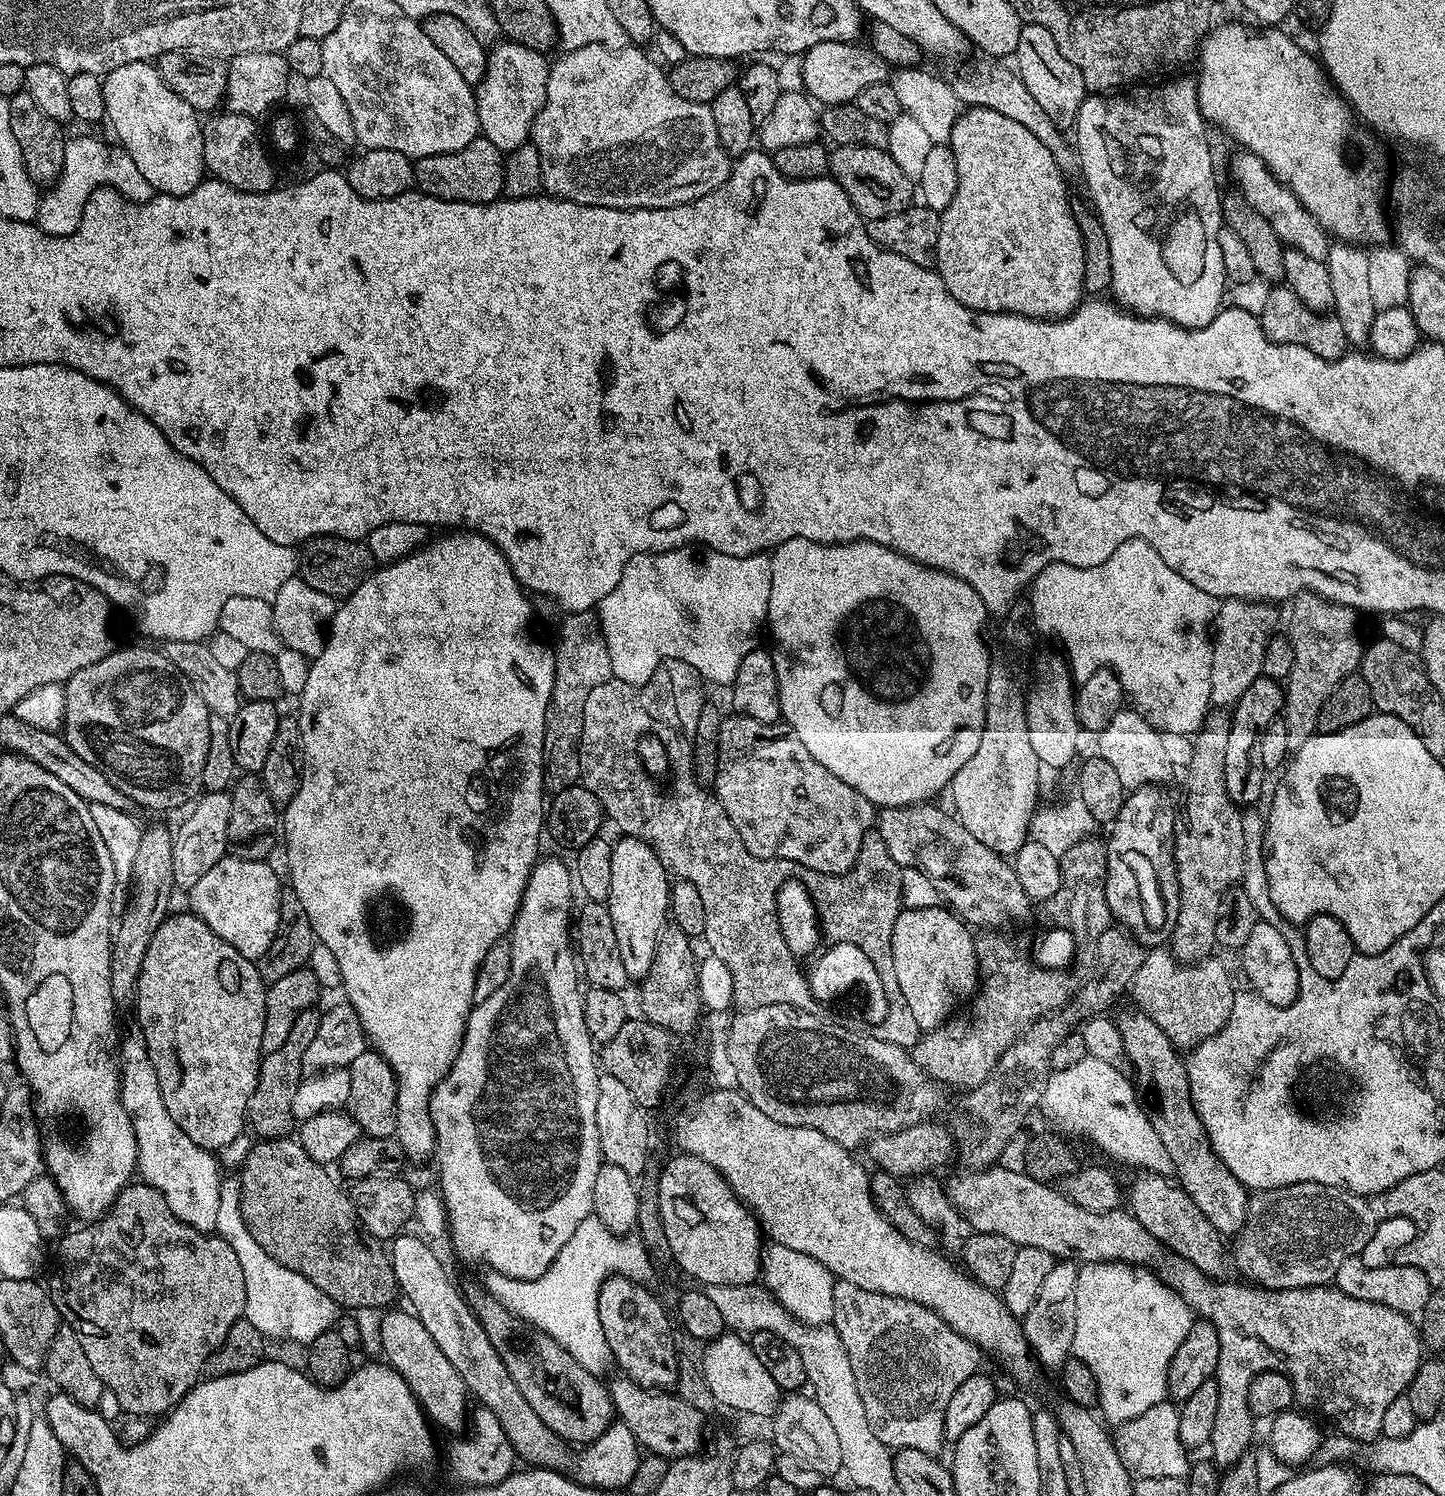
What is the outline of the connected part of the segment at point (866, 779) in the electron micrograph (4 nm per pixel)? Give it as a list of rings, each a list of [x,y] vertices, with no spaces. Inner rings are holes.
[[[790,538],[782,542],[771,553],[772,581],[770,582],[770,602],[768,603],[767,631],[772,631],[772,661],[778,674],[778,694],[780,695],[780,715],[788,724],[806,750],[817,762],[822,762],[834,778],[842,778],[846,786],[854,786],[858,794],[865,796],[877,809],[897,808],[931,801],[940,791],[952,783],[954,774],[970,762],[978,750],[978,738],[984,729],[984,699],[986,698],[986,678],[988,677],[988,648],[980,637],[980,627],[990,614],[978,598],[978,590],[953,572],[939,572],[925,564],[906,558],[893,548],[882,546],[869,540],[855,540],[849,544],[820,544],[806,538]]]

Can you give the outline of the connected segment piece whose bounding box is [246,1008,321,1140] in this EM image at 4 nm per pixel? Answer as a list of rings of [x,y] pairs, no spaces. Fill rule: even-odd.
[[[307,1008],[298,1014],[294,1026],[290,1029],[290,1035],[286,1042],[278,1046],[278,1050],[263,1053],[260,1062],[258,1082],[254,1086],[254,1094],[248,1103],[246,1124],[249,1129],[257,1132],[260,1140],[282,1140],[293,1131],[292,1103],[294,1094],[298,1094],[298,1086],[305,1079],[302,1066],[302,1054],[306,1054],[310,1042],[314,1042],[314,1034],[320,1032],[321,1013],[316,1008]]]

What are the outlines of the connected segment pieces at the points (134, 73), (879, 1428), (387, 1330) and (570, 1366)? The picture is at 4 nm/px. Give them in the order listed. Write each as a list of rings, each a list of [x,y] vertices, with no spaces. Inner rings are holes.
[[[135,60],[110,70],[103,82],[107,123],[112,123],[115,139],[134,158],[134,166],[138,166],[142,178],[165,196],[190,194],[206,176],[202,150],[204,129],[190,102],[182,102],[164,84],[159,67],[147,60]]]
[[[845,1280],[837,1282],[834,1286],[834,1306],[830,1324],[840,1335],[842,1346],[846,1346],[848,1351],[850,1370],[854,1370],[854,1386],[858,1386],[858,1398],[862,1398],[862,1410],[866,1414],[866,1422],[870,1422],[870,1430],[874,1430],[874,1438],[878,1438],[878,1442],[882,1442],[893,1450],[909,1448],[910,1450],[922,1450],[922,1454],[936,1456],[939,1453],[939,1448],[945,1447],[946,1444],[944,1411],[950,1402],[950,1394],[954,1394],[954,1390],[958,1390],[958,1386],[962,1386],[962,1382],[966,1382],[966,1378],[977,1375],[979,1368],[976,1367],[979,1366],[980,1359],[982,1359],[980,1349],[966,1338],[962,1338],[962,1334],[958,1334],[946,1322],[942,1322],[942,1318],[938,1318],[938,1314],[932,1308],[922,1306],[918,1302],[910,1302],[906,1298],[894,1298],[886,1294],[867,1292]]]
[[[389,1311],[381,1322],[381,1346],[379,1351],[383,1359],[394,1371],[402,1374],[402,1378],[410,1386],[410,1390],[419,1400],[429,1421],[433,1425],[445,1428],[448,1432],[456,1432],[465,1427],[470,1416],[470,1395],[465,1388],[462,1376],[447,1361],[445,1354],[438,1348],[425,1326],[411,1311]]]
[[[479,1283],[463,1285],[462,1293],[485,1328],[486,1336],[514,1378],[519,1393],[550,1430],[569,1445],[592,1444],[607,1432],[616,1416],[612,1395],[597,1373],[586,1370],[542,1330],[518,1319],[489,1296]]]

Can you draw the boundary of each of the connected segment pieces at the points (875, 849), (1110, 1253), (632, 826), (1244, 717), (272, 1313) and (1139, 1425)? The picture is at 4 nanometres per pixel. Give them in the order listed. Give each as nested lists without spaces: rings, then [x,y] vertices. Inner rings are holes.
[[[878,830],[867,832],[862,838],[862,848],[858,858],[850,871],[842,875],[826,875],[822,879],[816,878],[811,882],[811,896],[815,901],[819,912],[819,923],[821,933],[828,929],[828,883],[832,880],[832,892],[836,892],[836,886],[840,888],[840,904],[846,904],[842,926],[844,937],[848,944],[858,946],[874,962],[878,970],[878,978],[882,978],[884,997],[888,1000],[888,1008],[885,1012],[883,1022],[877,1025],[876,1035],[880,1040],[890,1040],[892,1044],[900,1048],[912,1049],[922,1035],[922,1029],[915,1021],[910,1006],[906,1004],[906,998],[902,995],[899,987],[898,974],[894,970],[894,950],[892,949],[892,935],[894,934],[894,922],[902,911],[903,886],[901,878],[901,867],[890,857],[890,850],[886,850],[886,842],[882,842],[882,836]]]
[[[991,1166],[983,1171],[969,1171],[967,1174],[964,1174],[961,1180],[954,1181],[952,1185],[949,1183],[946,1191],[948,1197],[952,1199],[953,1207],[960,1213],[963,1223],[967,1227],[969,1224],[972,1227],[971,1231],[973,1233],[1002,1234],[1002,1238],[1010,1238],[1010,1242],[1014,1242],[1018,1246],[1046,1250],[1046,1254],[1050,1254],[1053,1258],[1059,1258],[1064,1262],[1071,1260],[1079,1262],[1080,1264],[1119,1262],[1121,1264],[1135,1264],[1137,1266],[1152,1266],[1155,1260],[1160,1260],[1165,1256],[1164,1264],[1168,1267],[1168,1277],[1166,1276],[1167,1283],[1175,1292],[1180,1293],[1180,1297],[1188,1303],[1188,1307],[1192,1309],[1193,1313],[1199,1319],[1207,1320],[1209,1324],[1214,1326],[1214,1330],[1218,1330],[1218,1364],[1214,1377],[1216,1385],[1218,1386],[1218,1414],[1214,1417],[1214,1425],[1216,1426],[1215,1448],[1220,1448],[1224,1452],[1224,1416],[1228,1416],[1228,1420],[1240,1420],[1240,1416],[1250,1416],[1248,1410],[1248,1387],[1250,1386],[1250,1382],[1259,1372],[1281,1371],[1285,1367],[1283,1364],[1292,1364],[1290,1375],[1292,1378],[1292,1388],[1296,1392],[1297,1397],[1303,1398],[1303,1396],[1316,1395],[1320,1399],[1321,1406],[1328,1411],[1329,1418],[1337,1420],[1340,1423],[1339,1431],[1341,1433],[1357,1434],[1356,1432],[1360,1432],[1361,1437],[1359,1436],[1359,1439],[1364,1442],[1371,1442],[1380,1436],[1382,1418],[1386,1415],[1386,1410],[1390,1410],[1390,1402],[1394,1402],[1398,1397],[1407,1393],[1410,1382],[1422,1363],[1422,1355],[1420,1356],[1420,1352],[1422,1353],[1420,1330],[1409,1317],[1403,1316],[1400,1312],[1390,1310],[1388,1306],[1382,1306],[1374,1302],[1362,1302],[1358,1298],[1350,1298],[1348,1294],[1342,1294],[1340,1288],[1329,1286],[1328,1284],[1319,1284],[1313,1288],[1277,1288],[1275,1290],[1267,1290],[1259,1286],[1247,1286],[1248,1288],[1243,1288],[1240,1284],[1232,1284],[1233,1282],[1212,1280],[1208,1276],[1204,1276],[1198,1270],[1198,1266],[1186,1262],[1181,1256],[1166,1255],[1165,1249],[1162,1247],[1160,1241],[1156,1240],[1154,1234],[1150,1234],[1150,1230],[1146,1230],[1146,1226],[1142,1226],[1142,1222],[1138,1222],[1138,1218],[1134,1218],[1131,1212],[1117,1210],[1107,1212],[1106,1214],[1094,1214],[1090,1210],[1082,1210],[1082,1206],[1074,1206],[1074,1202],[1070,1202],[1064,1197],[1063,1191],[1056,1189],[1055,1192],[1052,1188],[1055,1187],[1051,1183],[1036,1180],[1025,1171],[1015,1172],[1014,1170],[1006,1170],[999,1166]]]
[[[666,660],[658,666],[658,670],[652,675],[652,680],[642,685],[627,684],[615,678],[606,681],[602,686],[590,693],[590,698],[586,698],[586,706],[584,707],[584,721],[582,722],[582,734],[580,735],[580,780],[583,787],[589,788],[598,798],[598,802],[604,807],[604,815],[609,821],[612,820],[621,828],[624,836],[633,836],[636,840],[645,840],[657,854],[664,867],[668,869],[673,877],[690,882],[698,889],[699,896],[702,897],[702,906],[706,909],[706,930],[702,937],[703,943],[708,943],[707,951],[711,955],[722,958],[722,962],[730,970],[730,974],[734,978],[734,994],[732,995],[732,1003],[737,1009],[757,1008],[758,1006],[770,1006],[771,1004],[790,1004],[795,1005],[796,1000],[796,963],[797,957],[787,948],[786,942],[783,941],[782,931],[779,929],[778,914],[776,913],[776,895],[779,894],[780,888],[788,880],[793,879],[793,865],[786,860],[759,860],[754,854],[750,854],[750,850],[746,850],[746,846],[742,842],[742,838],[738,834],[738,830],[732,828],[730,818],[726,818],[726,810],[722,810],[722,806],[717,803],[713,793],[707,787],[700,785],[696,781],[696,767],[692,761],[692,743],[694,742],[694,726],[698,722],[698,714],[700,708],[706,703],[706,696],[700,689],[702,677],[696,673],[696,668],[689,664],[687,660]],[[653,735],[659,738],[662,746],[668,751],[668,766],[670,769],[670,781],[672,785],[668,788],[668,793],[663,796],[656,789],[657,781],[649,776],[640,765],[640,757],[636,755],[636,743],[640,741],[642,736]]]
[[[1263,674],[1254,682],[1250,682],[1246,694],[1238,698],[1238,702],[1230,712],[1230,734],[1226,734],[1226,755],[1222,761],[1222,774],[1226,774],[1226,794],[1237,806],[1252,806],[1257,803],[1260,792],[1254,781],[1248,777],[1248,771],[1254,768],[1254,749],[1260,742],[1260,736],[1270,726],[1272,720],[1281,715],[1284,706],[1284,689],[1277,681]]]
[[[235,1177],[223,1179],[220,1186],[220,1209],[215,1218],[215,1233],[227,1242],[234,1254],[237,1255],[238,1263],[241,1264],[242,1278],[245,1279],[246,1306],[244,1307],[243,1319],[248,1320],[255,1329],[259,1330],[266,1338],[282,1338],[292,1342],[298,1342],[301,1346],[311,1344],[314,1338],[322,1333],[331,1331],[340,1318],[340,1307],[324,1291],[318,1290],[308,1278],[304,1278],[296,1271],[282,1266],[250,1234],[245,1219],[242,1218],[240,1181]]]
[[[1165,1402],[1150,1406],[1150,1410],[1146,1410],[1146,1414],[1119,1425],[1115,1429],[1116,1453],[1122,1458],[1122,1466],[1126,1466],[1129,1476],[1136,1480],[1187,1477],[1190,1467],[1190,1459],[1188,1460],[1190,1452],[1184,1447],[1178,1434],[1179,1417],[1179,1407],[1175,1403]]]

